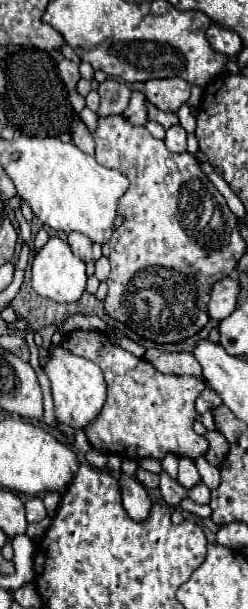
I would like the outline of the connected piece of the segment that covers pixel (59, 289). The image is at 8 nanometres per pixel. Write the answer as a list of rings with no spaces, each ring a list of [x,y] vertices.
[[[51,237],[47,241],[47,245],[35,255],[31,269],[33,269],[33,289],[41,297],[53,299],[57,303],[73,303],[79,301],[81,295],[85,293],[85,283],[87,283],[85,263],[71,253],[67,241],[63,241],[61,237]]]

